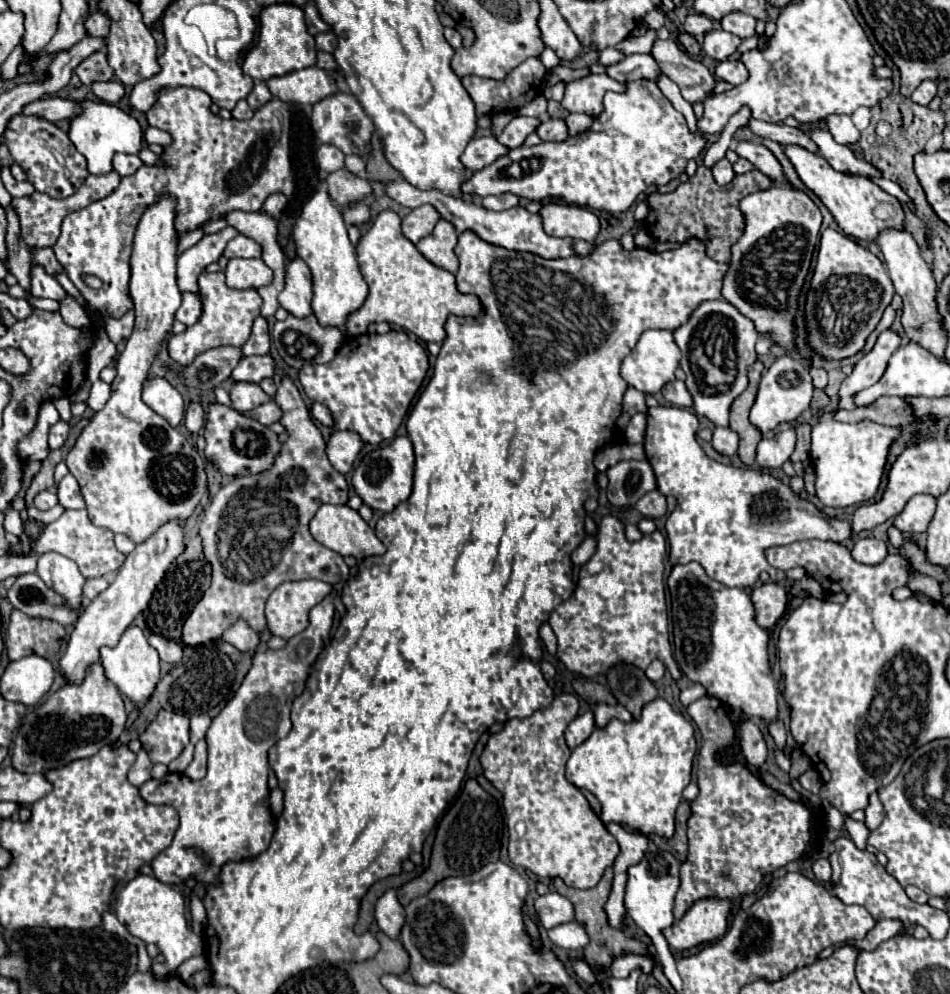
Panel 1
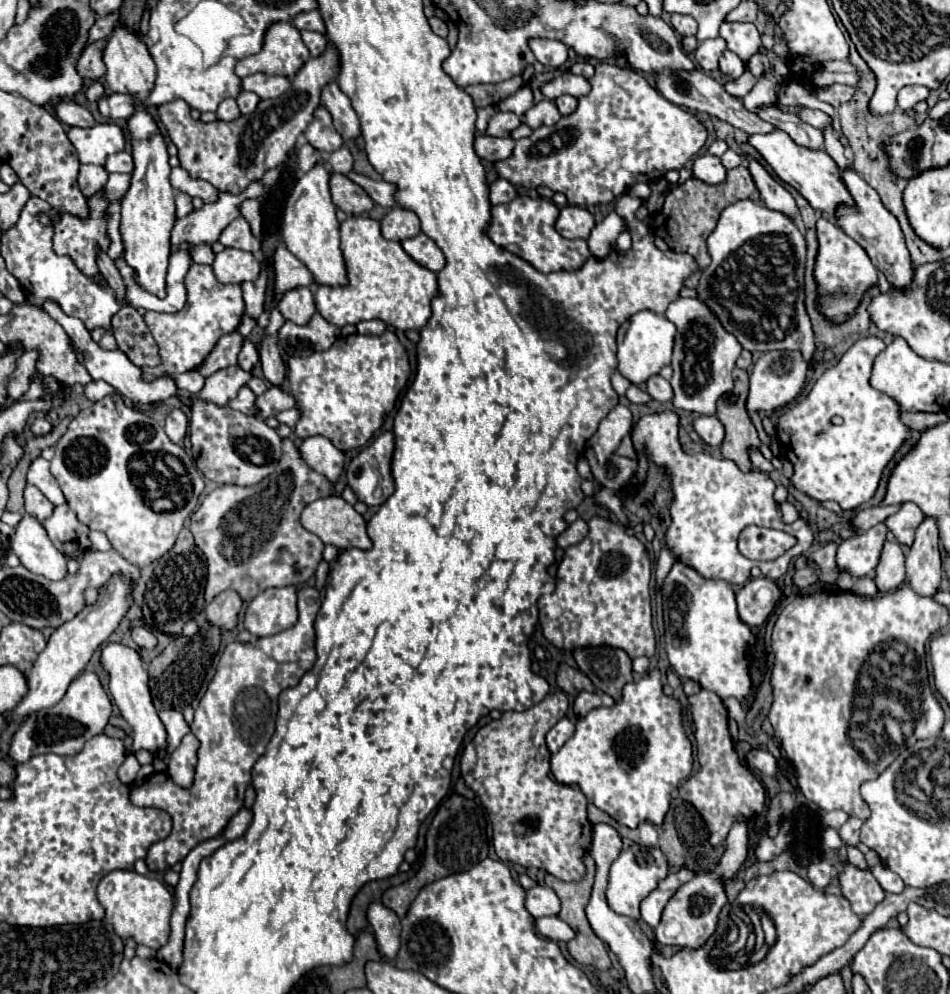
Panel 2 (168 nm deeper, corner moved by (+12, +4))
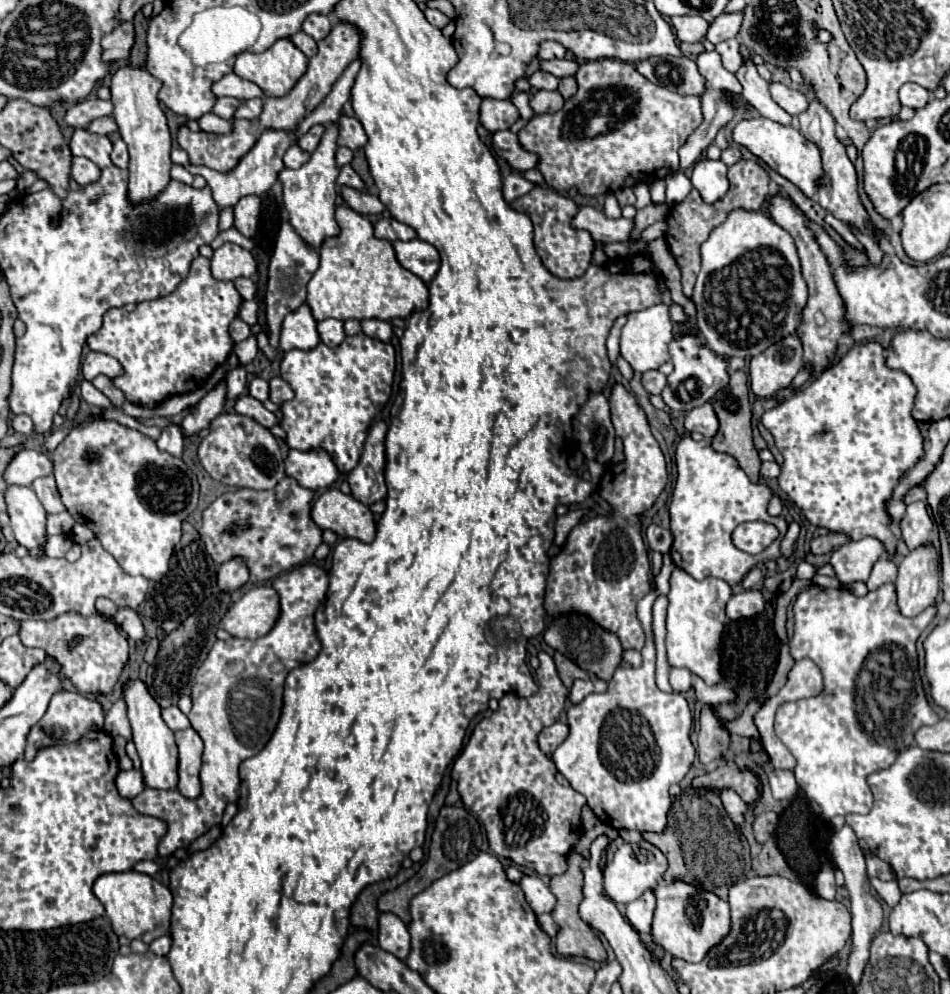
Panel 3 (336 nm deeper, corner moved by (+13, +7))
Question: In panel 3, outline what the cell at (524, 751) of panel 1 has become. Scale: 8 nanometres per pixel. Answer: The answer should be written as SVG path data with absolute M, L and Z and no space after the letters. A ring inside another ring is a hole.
M541 651L538 653L540 666L536 670L538 679L538 693L524 699L516 693L506 693L498 703L498 711L494 711L490 717L482 719L472 735L460 757L452 765L452 779L458 781L458 793L466 809L476 813L480 821L484 823L488 845L492 853L498 857L512 859L518 867L530 867L538 875L554 877L562 875L566 871L566 853L578 843L582 837L582 821L580 821L580 809L586 803L586 797L582 797L578 791L574 791L570 785L562 785L556 779L556 765L550 757L546 757L536 743L538 733L546 727L556 723L558 715L564 709L564 703L568 699L568 689L562 685L562 681L556 670L554 661L550 655Z

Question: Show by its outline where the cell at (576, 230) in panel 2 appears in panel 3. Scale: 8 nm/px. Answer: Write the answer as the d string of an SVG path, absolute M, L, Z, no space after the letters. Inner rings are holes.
M580 207L574 217L574 227L590 231L596 243L626 243L634 229L634 221L624 217L608 219L594 207Z

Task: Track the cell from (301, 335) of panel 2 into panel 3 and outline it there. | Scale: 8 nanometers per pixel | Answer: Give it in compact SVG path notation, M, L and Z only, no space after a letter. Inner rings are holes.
M326 319L326 321L320 321L318 323L318 333L320 333L320 339L324 345L328 347L336 347L344 341L344 321L338 321L338 319Z

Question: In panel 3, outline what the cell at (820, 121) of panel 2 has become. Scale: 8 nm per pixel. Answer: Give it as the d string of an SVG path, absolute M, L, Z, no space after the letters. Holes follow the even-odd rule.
M770 83L770 95L772 99L790 115L798 115L806 109L808 99L794 87L786 87L782 83Z

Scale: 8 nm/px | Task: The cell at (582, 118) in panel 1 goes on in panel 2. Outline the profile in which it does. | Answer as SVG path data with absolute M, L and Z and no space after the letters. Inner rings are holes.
M559 96L559 100L555 100L555 104L563 116L573 114L577 108L577 100L573 96Z

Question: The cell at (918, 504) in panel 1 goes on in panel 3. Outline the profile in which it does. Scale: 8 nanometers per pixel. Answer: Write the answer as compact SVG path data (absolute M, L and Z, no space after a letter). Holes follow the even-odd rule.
M916 501L908 505L904 519L900 521L902 525L902 539L908 545L908 549L918 549L924 545L930 545L930 533L932 533L932 519L928 515L926 503Z

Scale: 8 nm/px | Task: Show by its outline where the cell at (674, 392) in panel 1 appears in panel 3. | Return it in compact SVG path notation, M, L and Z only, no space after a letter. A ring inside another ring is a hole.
M646 371L642 375L642 385L648 393L652 395L660 395L662 389L666 387L666 375L660 373L660 371Z

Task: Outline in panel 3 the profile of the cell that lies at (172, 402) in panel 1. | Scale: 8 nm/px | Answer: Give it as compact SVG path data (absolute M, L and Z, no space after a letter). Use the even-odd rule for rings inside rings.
M88 353L82 361L82 373L88 381L92 381L96 375L106 375L106 377L116 377L122 373L122 367L118 361L106 353Z

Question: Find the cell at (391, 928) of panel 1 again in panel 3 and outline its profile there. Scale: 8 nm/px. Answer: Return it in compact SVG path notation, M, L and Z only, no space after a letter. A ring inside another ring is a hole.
M382 913L380 915L380 931L378 931L378 943L384 951L394 953L400 961L404 961L410 953L410 933L400 917L394 913Z

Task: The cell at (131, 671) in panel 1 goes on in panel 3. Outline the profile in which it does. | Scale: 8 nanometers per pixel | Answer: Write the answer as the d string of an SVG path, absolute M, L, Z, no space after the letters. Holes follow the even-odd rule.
M136 679L124 687L124 699L128 705L128 719L132 725L132 741L136 743L138 757L142 761L144 785L150 789L176 789L178 787L178 749L172 729L160 717L160 705L150 697L146 685Z

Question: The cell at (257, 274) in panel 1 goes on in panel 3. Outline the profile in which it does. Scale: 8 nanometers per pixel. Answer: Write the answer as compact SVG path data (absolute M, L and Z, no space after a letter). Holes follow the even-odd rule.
M224 243L220 249L214 251L212 257L212 275L222 281L232 281L238 277L254 277L256 267L258 265L252 253L234 243Z

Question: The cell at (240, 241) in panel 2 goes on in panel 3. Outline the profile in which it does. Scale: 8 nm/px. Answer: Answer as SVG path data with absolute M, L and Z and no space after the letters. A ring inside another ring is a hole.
M246 195L242 197L236 207L234 207L234 227L246 235L246 237L254 237L256 235L256 227L258 227L258 215L260 215L260 197L256 195Z

